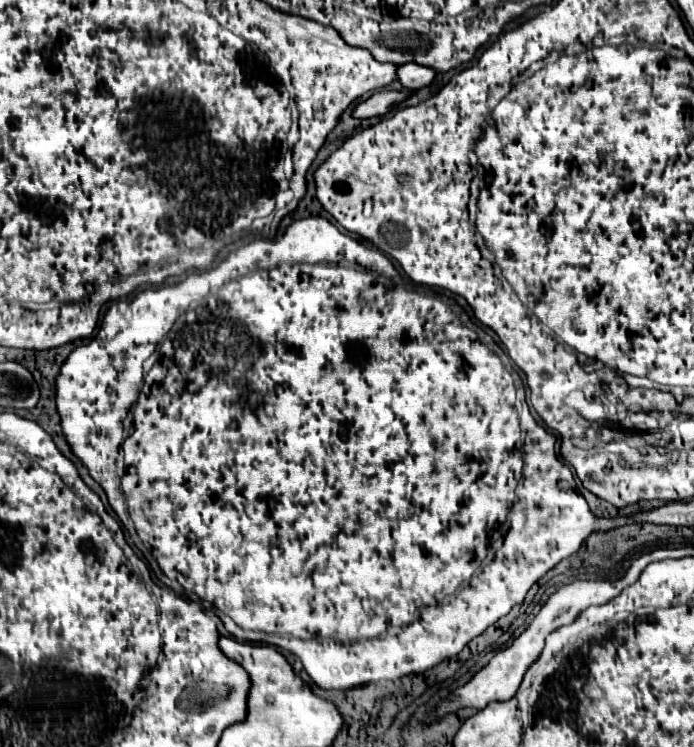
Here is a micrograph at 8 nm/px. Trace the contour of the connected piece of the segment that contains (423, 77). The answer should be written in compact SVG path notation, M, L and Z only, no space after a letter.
M406 63L398 67L398 81L408 89L422 89L430 85L436 77L436 71L430 67L422 67L418 63Z

